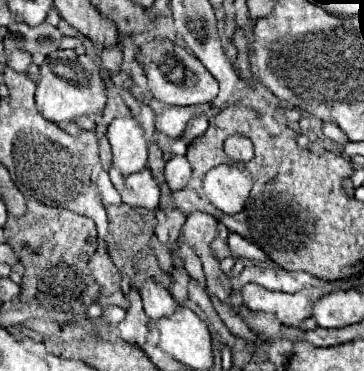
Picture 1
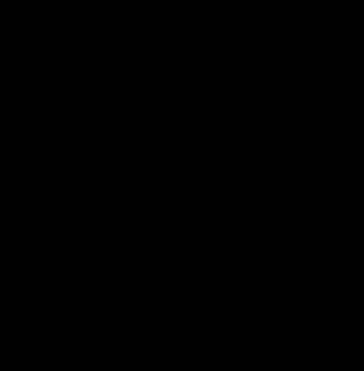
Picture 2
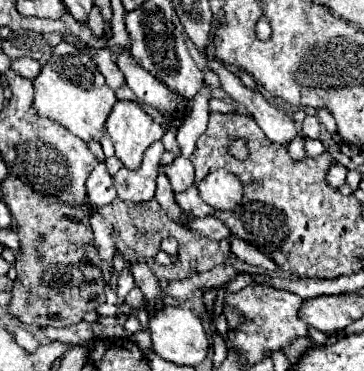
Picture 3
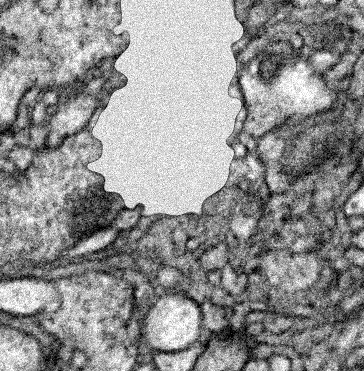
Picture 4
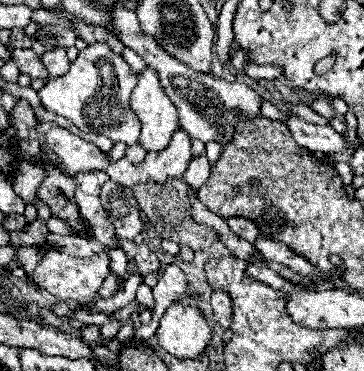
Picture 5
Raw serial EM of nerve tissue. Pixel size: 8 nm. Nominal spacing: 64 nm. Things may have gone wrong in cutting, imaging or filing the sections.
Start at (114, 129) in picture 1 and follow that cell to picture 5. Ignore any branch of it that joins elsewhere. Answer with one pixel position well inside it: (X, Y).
(159, 118)

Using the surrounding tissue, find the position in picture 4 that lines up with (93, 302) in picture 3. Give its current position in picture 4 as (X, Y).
(256, 290)

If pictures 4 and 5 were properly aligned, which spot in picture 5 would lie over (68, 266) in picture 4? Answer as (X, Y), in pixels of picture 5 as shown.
(297, 277)

